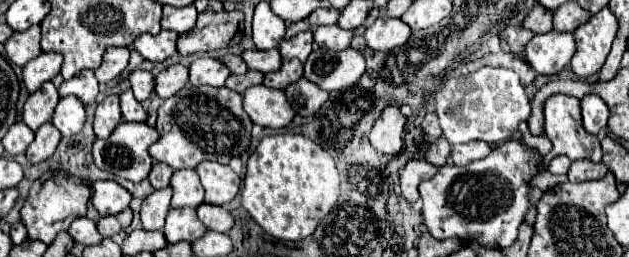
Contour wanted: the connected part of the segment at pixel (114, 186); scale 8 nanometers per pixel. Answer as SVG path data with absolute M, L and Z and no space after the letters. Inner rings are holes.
M99 180L93 184L95 194L91 198L93 206L105 216L105 214L119 214L121 210L125 210L131 202L131 194L127 188L123 188L117 182L111 180Z

